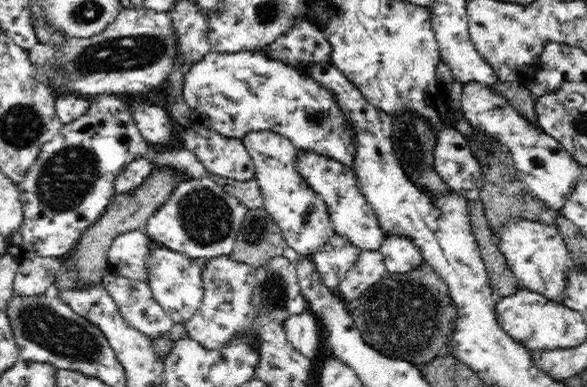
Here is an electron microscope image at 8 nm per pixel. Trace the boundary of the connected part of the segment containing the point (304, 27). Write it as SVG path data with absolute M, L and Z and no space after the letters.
M294 17L292 23L286 33L264 49L267 57L292 67L321 65L326 68L332 65L332 46L328 44L327 35L306 17Z

